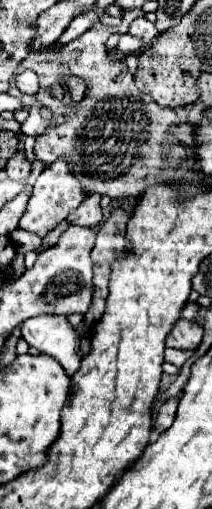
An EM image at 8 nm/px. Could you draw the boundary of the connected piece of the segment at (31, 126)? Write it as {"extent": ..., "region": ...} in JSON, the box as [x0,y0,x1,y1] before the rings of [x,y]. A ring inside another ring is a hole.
{"extent":[22,103,50,137],"region":[[[34,103],[30,107],[30,117],[22,123],[22,133],[32,135],[32,137],[40,137],[42,133],[46,133],[48,125],[50,125],[50,121],[48,121],[48,115],[44,117],[44,107],[40,103]]]}

